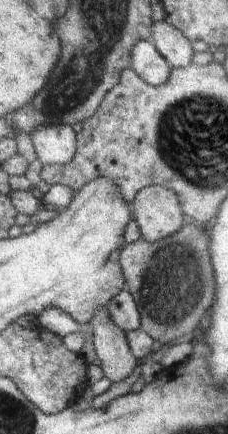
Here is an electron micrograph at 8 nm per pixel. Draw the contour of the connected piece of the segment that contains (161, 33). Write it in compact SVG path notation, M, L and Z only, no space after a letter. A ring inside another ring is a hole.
M167 20L152 24L151 41L172 68L182 68L191 63L195 53L191 42Z

